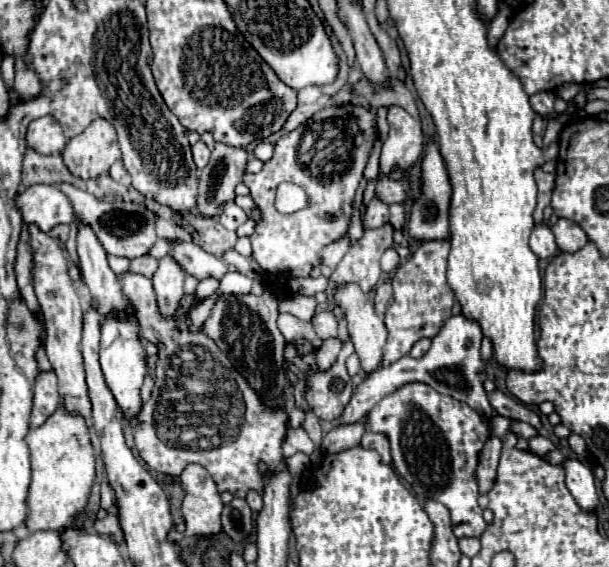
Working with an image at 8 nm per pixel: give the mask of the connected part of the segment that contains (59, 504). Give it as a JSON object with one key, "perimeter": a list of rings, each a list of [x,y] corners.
{"perimeter":[[[59,408],[43,426],[29,430],[25,442],[31,452],[31,486],[27,494],[27,520],[29,532],[59,530],[71,522],[79,508],[87,506],[89,490],[95,480],[95,456],[91,432],[83,418],[67,416]]]}

